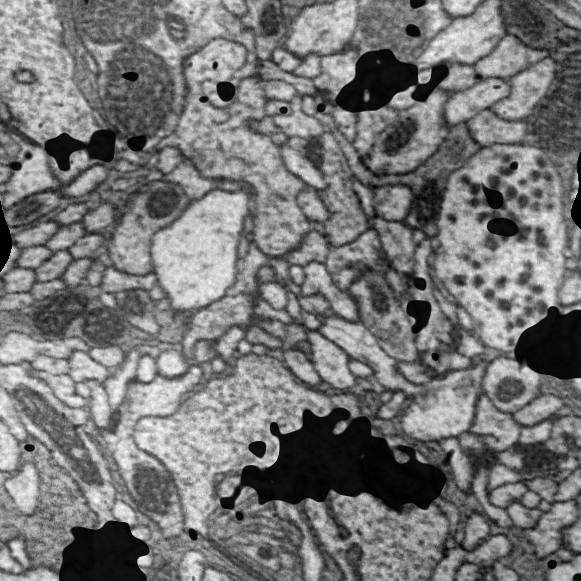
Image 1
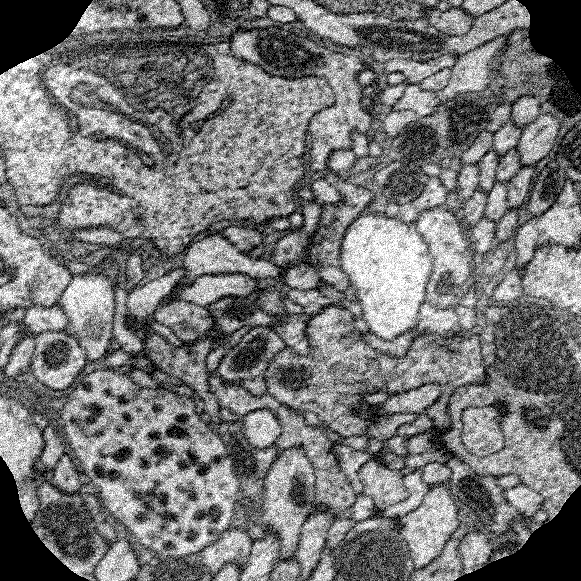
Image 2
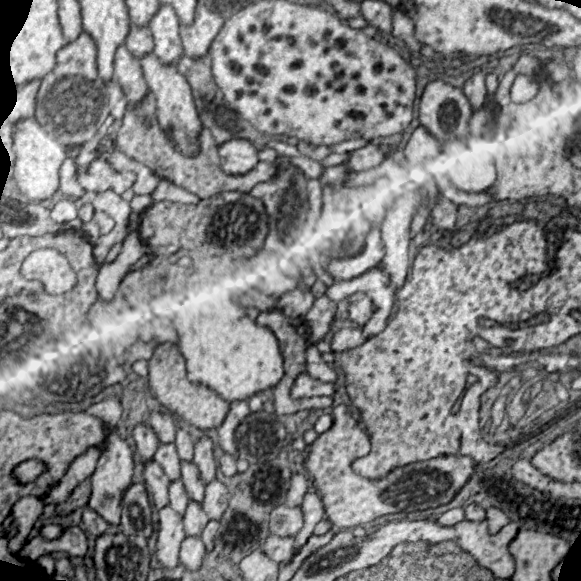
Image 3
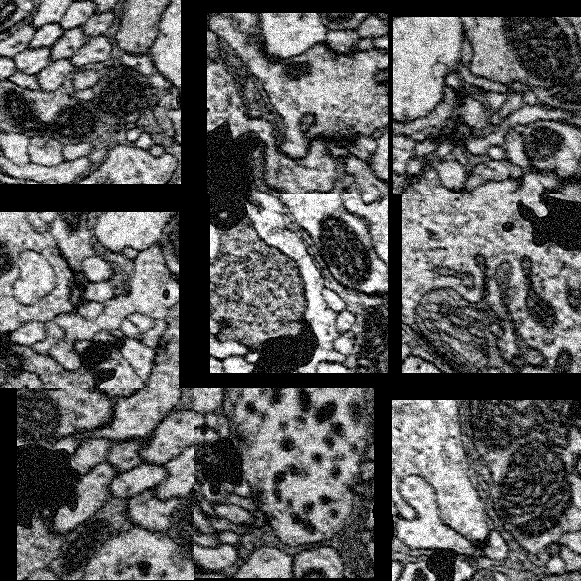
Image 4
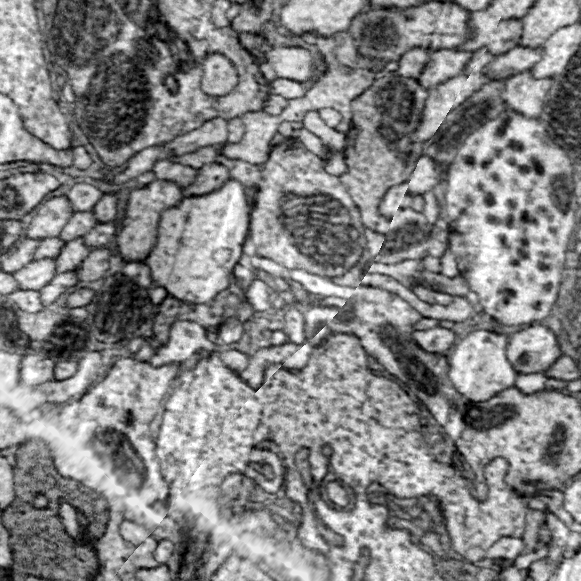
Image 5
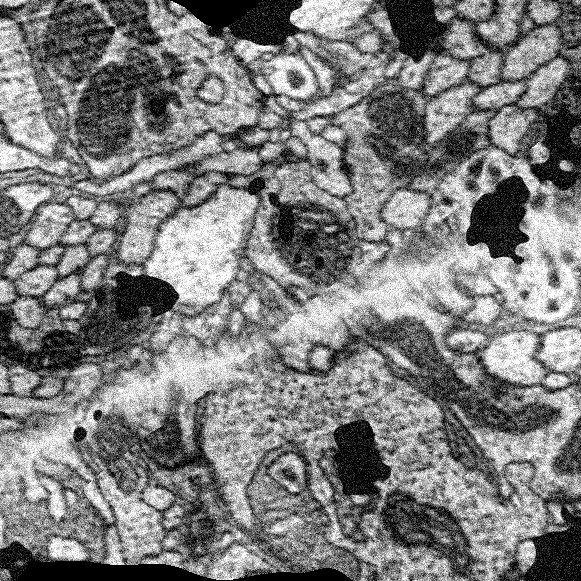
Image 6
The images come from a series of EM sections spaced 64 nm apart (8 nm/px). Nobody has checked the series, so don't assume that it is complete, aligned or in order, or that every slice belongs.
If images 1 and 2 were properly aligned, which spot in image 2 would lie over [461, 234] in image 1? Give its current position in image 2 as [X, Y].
[191, 440]

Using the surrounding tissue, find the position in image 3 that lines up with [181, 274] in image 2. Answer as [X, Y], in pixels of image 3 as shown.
[402, 244]

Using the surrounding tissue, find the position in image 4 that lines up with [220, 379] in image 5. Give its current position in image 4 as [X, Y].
[433, 193]

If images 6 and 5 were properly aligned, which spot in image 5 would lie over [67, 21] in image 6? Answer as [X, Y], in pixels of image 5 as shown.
[74, 10]

